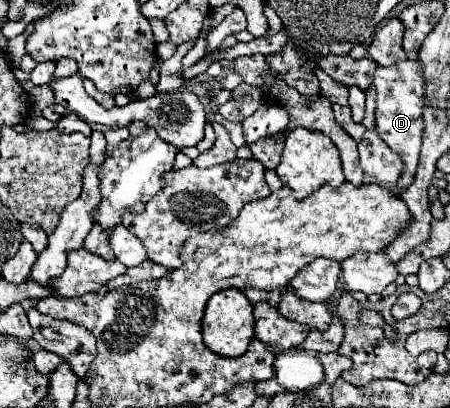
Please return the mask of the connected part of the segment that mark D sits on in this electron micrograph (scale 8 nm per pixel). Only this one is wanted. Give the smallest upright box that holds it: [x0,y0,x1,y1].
[374,61,424,189]

